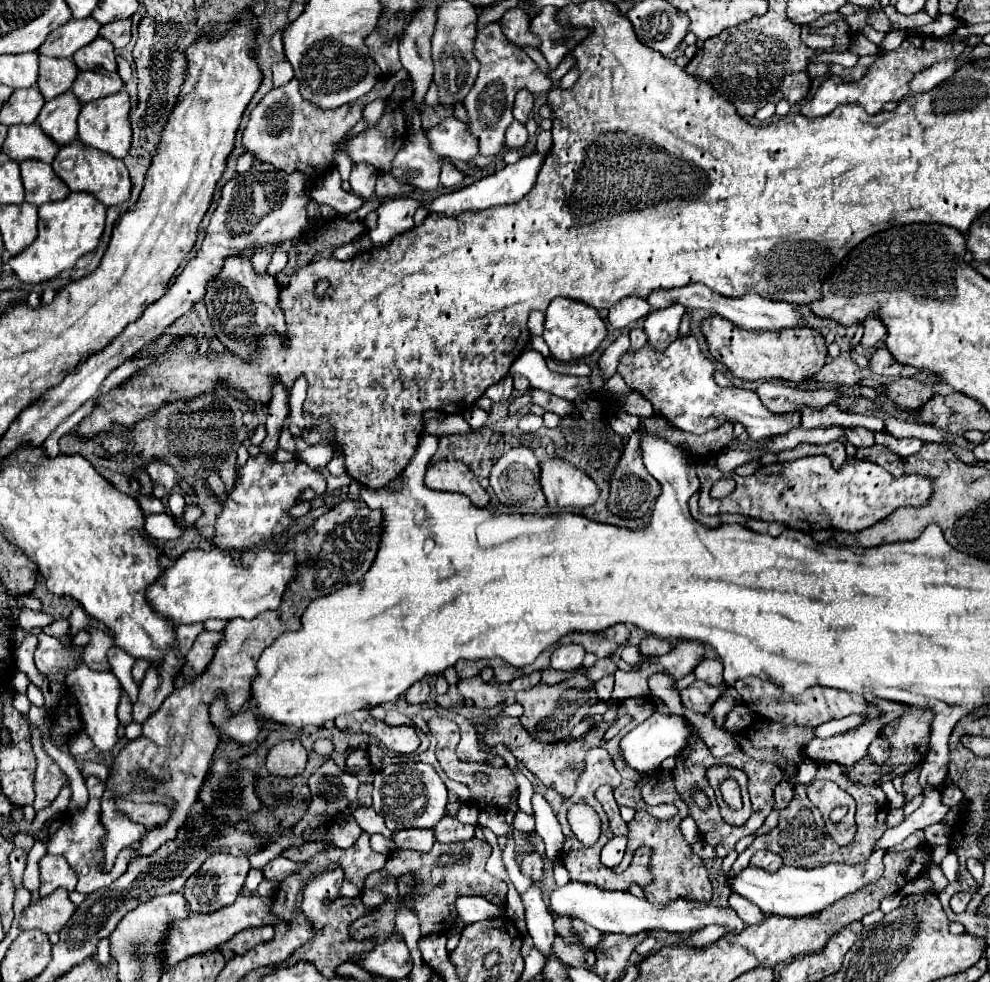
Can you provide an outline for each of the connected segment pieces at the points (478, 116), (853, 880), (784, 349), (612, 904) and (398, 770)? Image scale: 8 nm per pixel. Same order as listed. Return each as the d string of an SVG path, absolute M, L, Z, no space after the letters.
M488 23L478 31L474 55L480 61L480 75L472 87L472 91L464 99L464 107L470 115L470 131L476 133L480 141L480 155L498 155L504 149L504 133L512 119L512 103L520 89L530 93L548 93L552 87L552 79L544 75L536 63L522 51L520 47L512 45L498 23Z
M874 851L864 863L844 865L844 863L828 863L814 869L800 869L800 867L780 867L776 873L760 871L758 867L746 867L738 877L730 879L732 891L746 897L754 905L758 905L766 915L784 915L784 917L808 917L822 913L834 901L876 883L884 873L882 857L887 851Z
M714 315L702 321L702 333L706 335L710 355L726 365L734 377L744 381L758 379L784 379L802 383L812 379L826 363L826 343L816 329L808 327L774 330L746 330L728 323L726 319Z
M568 883L564 887L558 887L552 897L550 897L552 911L556 915L566 915L566 917L578 917L592 927L596 927L602 933L622 933L622 935L636 935L640 931L650 931L650 929L666 929L666 931L694 931L706 925L722 925L726 933L738 935L746 925L744 921L732 911L732 907L714 907L710 903L692 903L692 901L672 901L664 907L656 907L648 903L646 899L638 899L626 891L600 891L594 885L584 885L584 883Z
M404 761L388 765L386 769L374 775L374 809L384 817L384 823L390 831L400 831L408 827L430 829L434 827L446 811L446 785L436 775L430 765L420 761Z

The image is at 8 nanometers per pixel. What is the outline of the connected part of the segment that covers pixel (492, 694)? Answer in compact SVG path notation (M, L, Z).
M472 677L472 679L462 679L458 683L458 689L462 693L464 699L472 699L476 707L480 709L490 709L496 705L502 705L506 701L504 693L490 683L484 683L480 677Z

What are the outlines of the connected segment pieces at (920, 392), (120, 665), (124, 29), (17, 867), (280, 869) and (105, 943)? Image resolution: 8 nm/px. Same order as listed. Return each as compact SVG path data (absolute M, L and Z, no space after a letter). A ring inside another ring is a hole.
M930 375L926 381L916 379L898 379L888 385L888 397L896 403L912 411L912 407L920 407L924 401L932 397L932 385L938 383L936 375Z
M112 647L110 651L108 651L108 665L110 665L110 671L118 677L118 681L122 683L122 687L124 687L124 691L128 693L128 697L130 697L130 701L132 701L132 705L136 703L136 699L138 699L138 685L134 683L134 679L132 679L132 675L130 675L130 669L132 669L135 659L128 655L126 651L122 651L122 649L118 649L118 647Z
M122 19L122 21L102 25L100 37L108 39L116 49L122 49L130 41L130 19Z
M14 849L10 855L10 875L14 885L22 885L24 867L26 867L26 853L22 849Z
M276 857L276 859L272 859L268 865L264 865L264 869L262 869L262 873L264 873L264 879L272 879L272 881L282 881L282 879L286 879L292 871L296 871L296 869L300 869L304 863L294 863L294 861L290 861L290 859L286 859L286 857Z
M103 938L99 941L97 945L97 951L95 958L102 964L108 965L111 959L110 955L110 941L108 938Z

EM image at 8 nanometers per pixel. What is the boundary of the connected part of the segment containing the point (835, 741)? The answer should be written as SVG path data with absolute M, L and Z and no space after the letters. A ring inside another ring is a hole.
M904 711L886 712L880 718L866 721L864 725L850 729L842 735L834 735L830 739L814 739L806 751L818 763L834 761L834 763L842 763L842 765L854 765L858 759L862 759L866 755L868 745L878 735L878 731L903 714Z

